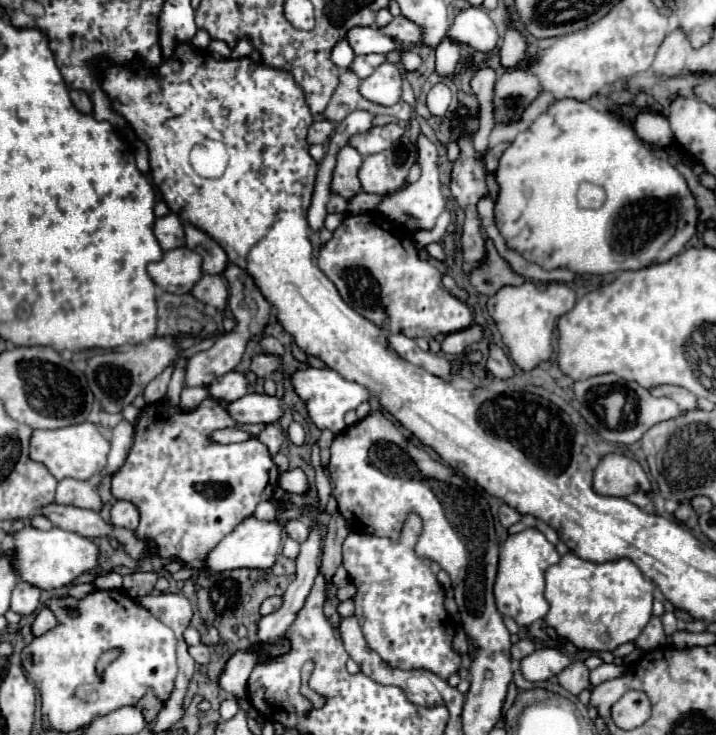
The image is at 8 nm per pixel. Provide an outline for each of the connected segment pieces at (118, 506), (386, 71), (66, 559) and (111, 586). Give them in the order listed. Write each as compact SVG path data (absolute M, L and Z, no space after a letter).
M117 500L111 508L111 522L115 526L123 526L129 530L135 530L139 526L139 510L135 504L125 502L125 500Z
M385 62L361 82L359 90L367 100L375 104L393 106L401 100L401 86L403 86L403 76L399 66Z
M25 526L21 532L15 532L15 542L17 570L21 572L21 578L41 590L63 588L79 578L83 572L97 568L99 562L99 548L91 538L61 528L51 528L43 532L39 528Z
M105 574L105 576L95 578L93 584L99 590L119 590L121 584L123 584L123 578L119 574Z

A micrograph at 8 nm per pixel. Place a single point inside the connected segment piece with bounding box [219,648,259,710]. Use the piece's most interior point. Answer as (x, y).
(237, 669)

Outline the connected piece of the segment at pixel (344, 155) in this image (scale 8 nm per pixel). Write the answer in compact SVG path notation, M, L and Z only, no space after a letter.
M353 146L341 148L337 154L337 166L333 170L331 190L335 194L341 194L347 200L351 200L355 194L359 194L357 172L359 172L361 164L363 164L363 156Z

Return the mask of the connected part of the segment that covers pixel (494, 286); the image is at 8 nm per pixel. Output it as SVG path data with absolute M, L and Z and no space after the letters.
M487 238L485 244L485 258L481 264L471 272L471 286L485 296L493 296L503 286L521 286L525 282L523 276L517 276L509 264L497 254L493 242Z

